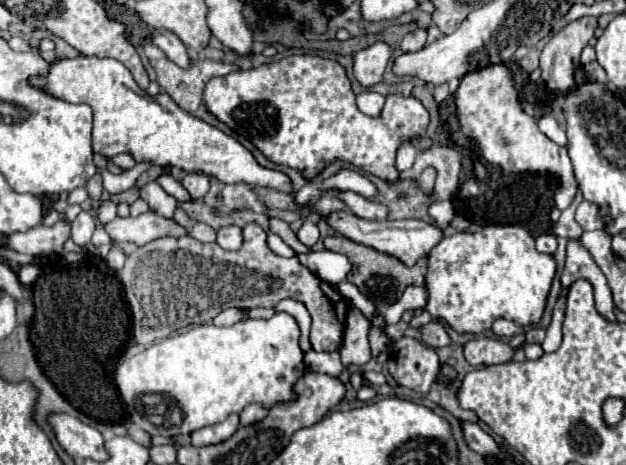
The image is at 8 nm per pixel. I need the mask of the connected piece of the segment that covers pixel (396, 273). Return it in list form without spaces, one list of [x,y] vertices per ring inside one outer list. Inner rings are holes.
[[[331,235],[331,237],[325,237],[325,249],[329,251],[335,251],[335,253],[343,253],[349,257],[353,269],[351,273],[347,275],[347,281],[351,281],[353,285],[359,287],[359,291],[371,301],[375,303],[377,307],[385,309],[389,307],[391,303],[395,303],[405,287],[409,285],[423,285],[425,283],[425,269],[427,269],[427,257],[421,257],[413,267],[407,267],[405,263],[401,263],[397,257],[391,257],[391,255],[385,255],[385,253],[379,253],[367,245],[361,245],[361,243],[355,243],[343,235]]]

